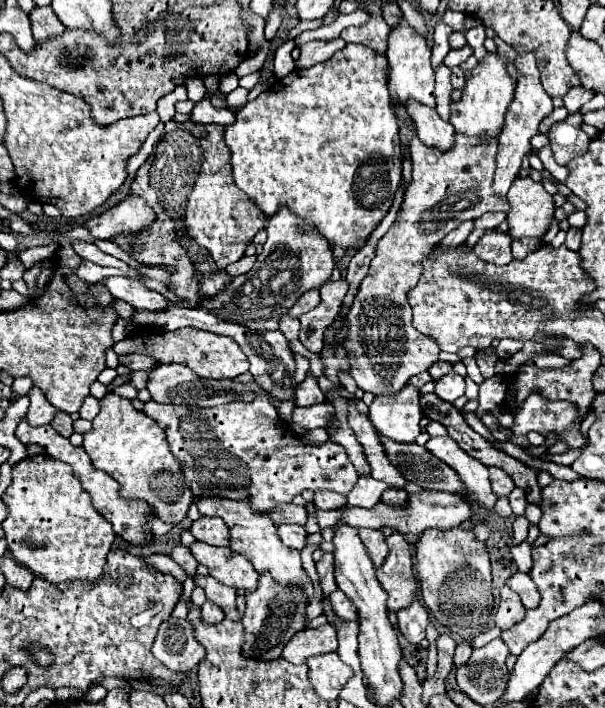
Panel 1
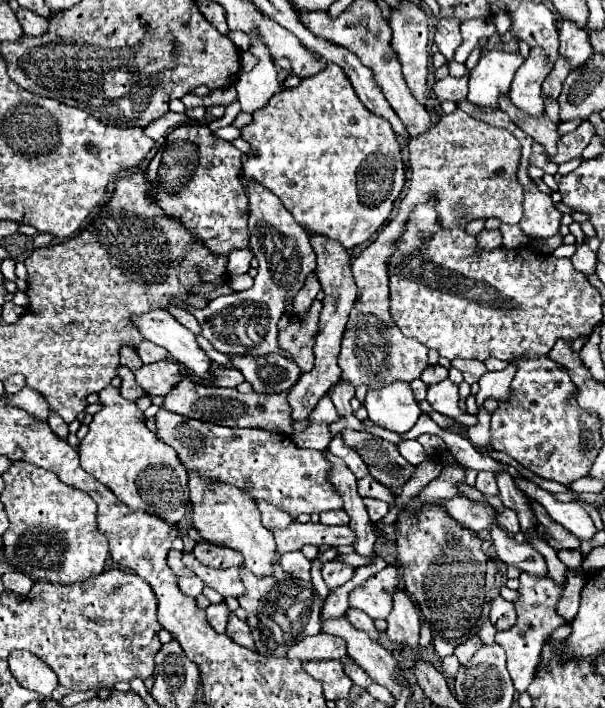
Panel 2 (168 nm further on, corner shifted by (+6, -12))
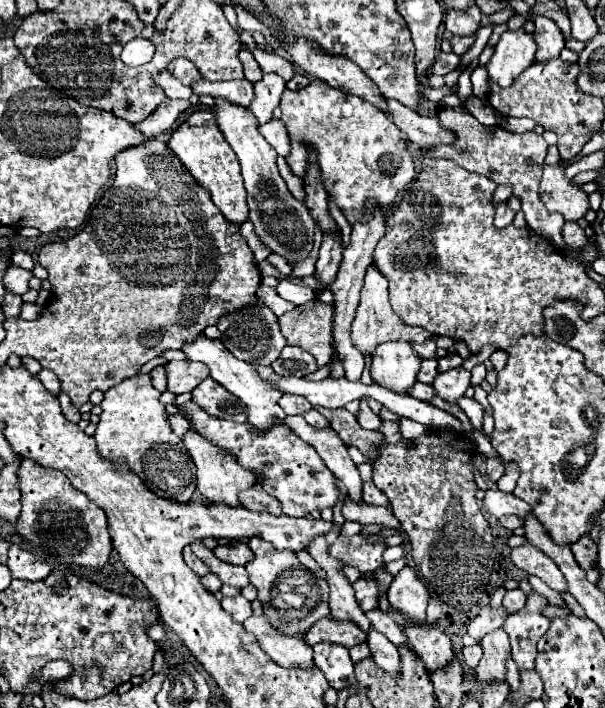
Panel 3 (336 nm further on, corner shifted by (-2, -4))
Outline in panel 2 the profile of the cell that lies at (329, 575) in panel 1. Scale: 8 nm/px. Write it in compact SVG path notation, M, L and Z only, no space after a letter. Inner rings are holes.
M336 560L326 562L324 568L322 568L322 578L324 578L324 582L326 582L326 586L330 590L336 590L344 582L348 582L352 578L352 574L354 574L354 568L352 566L342 564L342 562L336 562Z

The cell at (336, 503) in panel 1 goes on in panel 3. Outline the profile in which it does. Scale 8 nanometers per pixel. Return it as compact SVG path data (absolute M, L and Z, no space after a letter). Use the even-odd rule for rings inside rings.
M346 500L342 514L346 520L358 522L362 526L366 524L380 524L384 528L400 528L400 522L394 518L390 508L386 506L370 506L370 504L356 504L352 500Z

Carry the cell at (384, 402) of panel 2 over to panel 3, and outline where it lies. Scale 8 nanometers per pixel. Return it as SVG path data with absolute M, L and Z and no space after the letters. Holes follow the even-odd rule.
M384 342L372 354L372 378L396 394L406 394L404 390L416 382L420 362L408 342Z

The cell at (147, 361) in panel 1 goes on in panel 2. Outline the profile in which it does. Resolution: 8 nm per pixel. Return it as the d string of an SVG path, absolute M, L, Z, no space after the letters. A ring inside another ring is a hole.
M160 360L154 364L144 364L142 368L134 370L136 384L146 392L146 394L156 394L164 396L180 382L180 370L178 364L172 360Z

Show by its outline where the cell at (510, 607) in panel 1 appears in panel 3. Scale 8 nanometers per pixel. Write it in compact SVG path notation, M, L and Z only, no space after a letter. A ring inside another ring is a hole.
M520 588L506 592L506 596L504 596L504 608L508 612L512 612L512 614L520 612L524 608L524 604L526 604L526 594Z

